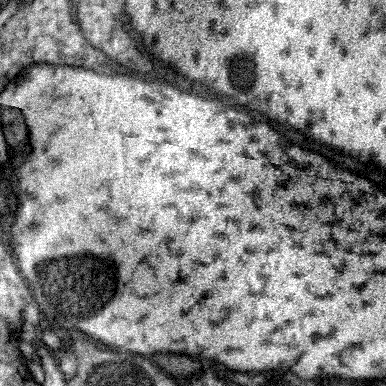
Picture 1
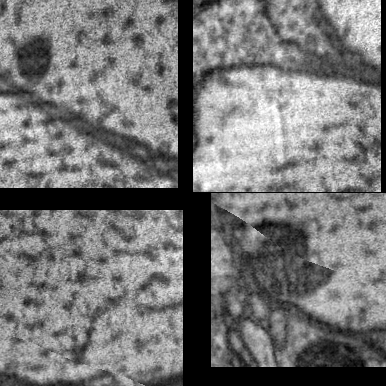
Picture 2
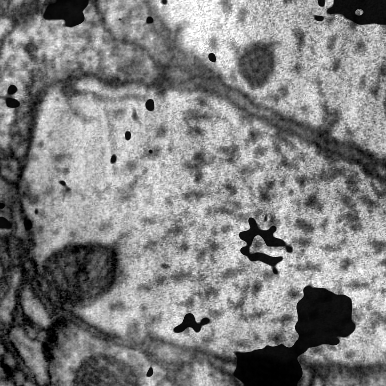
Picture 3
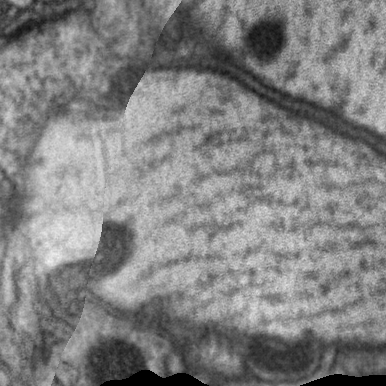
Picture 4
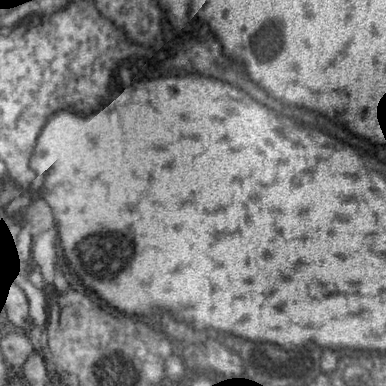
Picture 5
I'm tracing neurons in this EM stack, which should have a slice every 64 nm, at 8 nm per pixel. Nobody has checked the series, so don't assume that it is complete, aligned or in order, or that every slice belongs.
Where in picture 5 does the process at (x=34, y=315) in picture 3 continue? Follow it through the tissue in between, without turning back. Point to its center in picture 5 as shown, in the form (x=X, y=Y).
(x=45, y=246)

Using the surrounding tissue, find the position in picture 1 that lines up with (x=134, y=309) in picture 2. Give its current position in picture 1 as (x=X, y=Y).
(x=364, y=301)

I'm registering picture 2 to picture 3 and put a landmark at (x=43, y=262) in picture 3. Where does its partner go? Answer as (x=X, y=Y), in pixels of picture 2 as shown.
(x=267, y=248)

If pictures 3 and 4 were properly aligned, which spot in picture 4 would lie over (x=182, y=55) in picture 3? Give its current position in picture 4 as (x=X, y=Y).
(x=190, y=36)

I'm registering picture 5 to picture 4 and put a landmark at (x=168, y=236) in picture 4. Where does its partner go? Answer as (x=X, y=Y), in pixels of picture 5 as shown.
(x=168, y=245)

